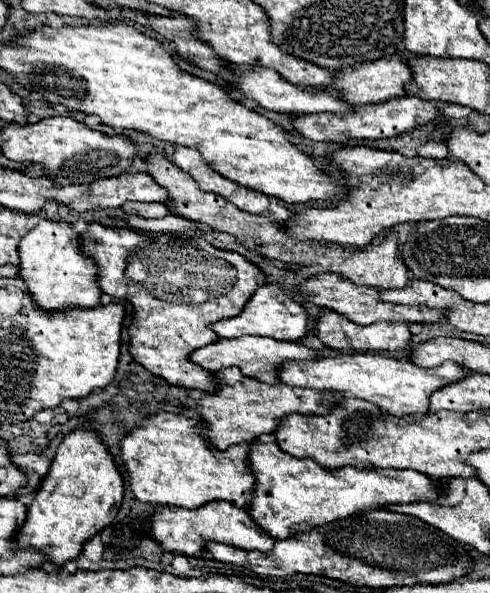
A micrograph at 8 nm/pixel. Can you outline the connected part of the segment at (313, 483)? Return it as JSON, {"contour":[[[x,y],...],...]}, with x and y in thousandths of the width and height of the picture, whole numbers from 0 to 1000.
{"contour":[[[516,745],[508,755],[508,789],[520,803],[520,826],[504,863],[520,884],[561,911],[594,907],[614,894],[635,894],[643,887],[708,874],[733,860],[769,860],[806,847],[880,847],[900,833],[892,809],[843,793],[733,793],[724,786],[667,793],[639,772],[602,772],[569,759],[561,745]]]}

